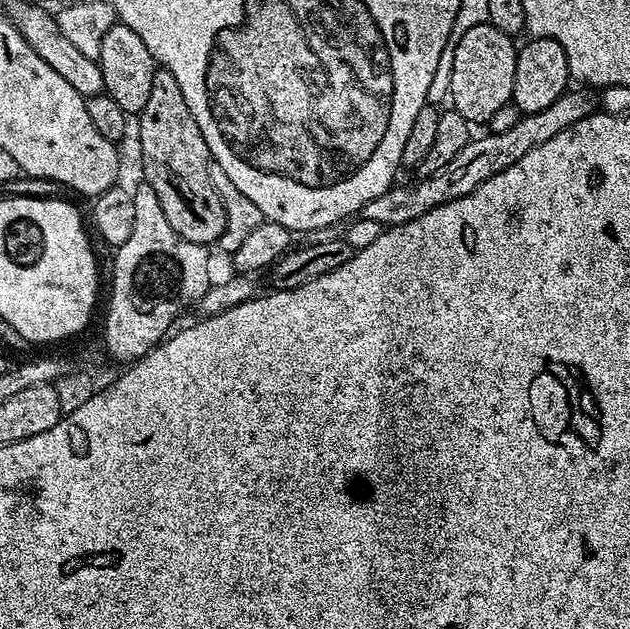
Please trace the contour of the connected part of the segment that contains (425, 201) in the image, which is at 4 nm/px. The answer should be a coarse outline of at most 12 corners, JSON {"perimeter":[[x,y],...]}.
{"perimeter":[[562,92],[516,126],[470,143],[419,184],[362,207],[384,226],[476,190],[528,150],[590,116],[599,93]]}

